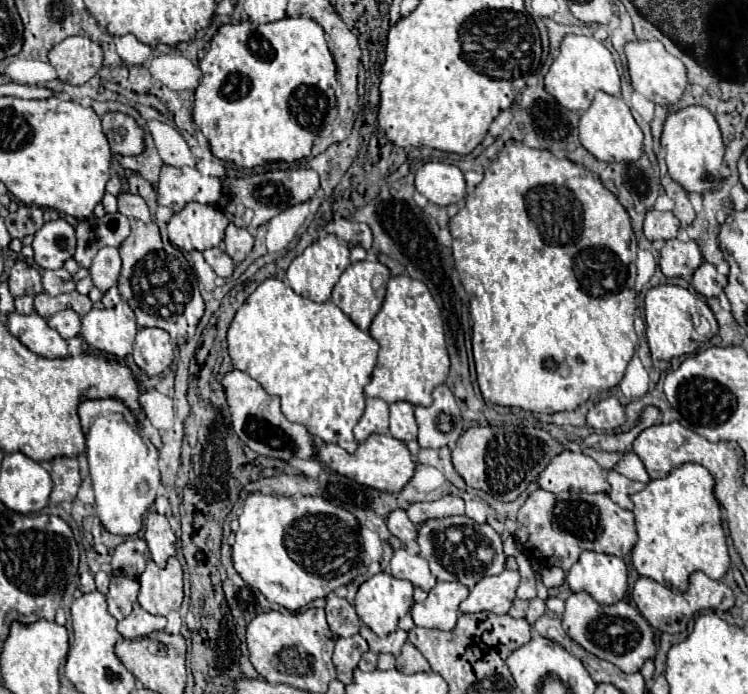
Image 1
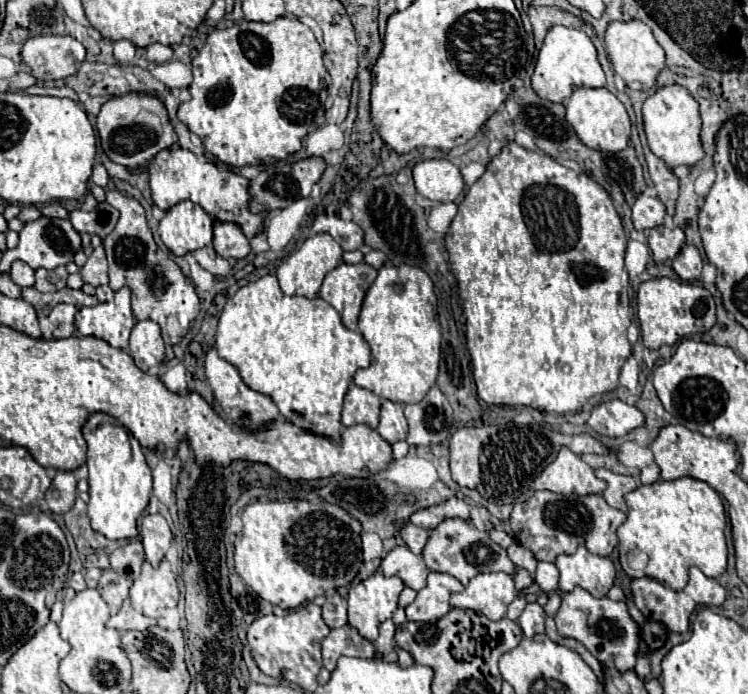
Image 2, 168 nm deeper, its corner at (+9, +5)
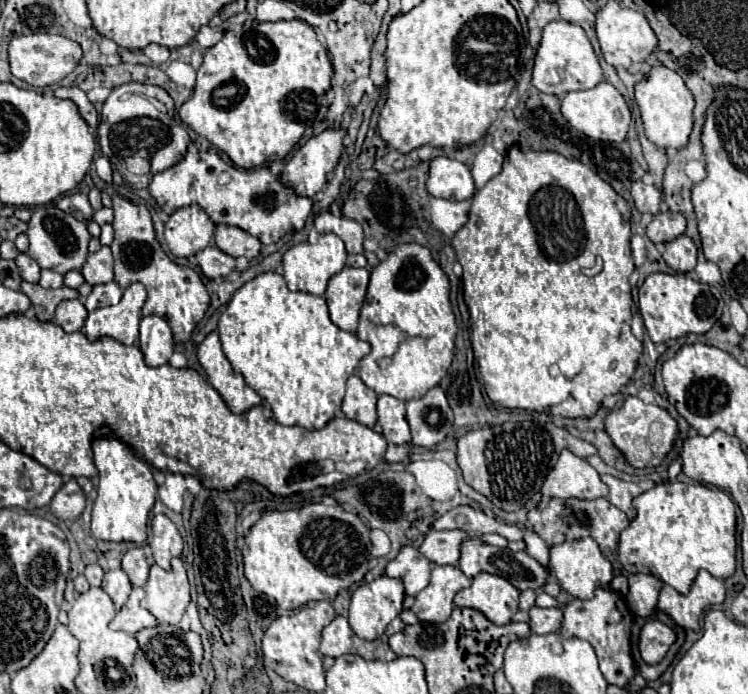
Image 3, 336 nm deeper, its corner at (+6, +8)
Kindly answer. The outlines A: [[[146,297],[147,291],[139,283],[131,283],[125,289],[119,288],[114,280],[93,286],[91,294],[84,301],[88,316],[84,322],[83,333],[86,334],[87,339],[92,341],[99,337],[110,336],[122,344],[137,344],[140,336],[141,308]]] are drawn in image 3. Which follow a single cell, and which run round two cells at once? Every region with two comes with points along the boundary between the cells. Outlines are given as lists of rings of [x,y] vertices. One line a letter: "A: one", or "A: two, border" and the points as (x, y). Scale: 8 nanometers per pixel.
A: two, border (123, 289), (120, 300), (116, 303), (99, 306), (88, 312)

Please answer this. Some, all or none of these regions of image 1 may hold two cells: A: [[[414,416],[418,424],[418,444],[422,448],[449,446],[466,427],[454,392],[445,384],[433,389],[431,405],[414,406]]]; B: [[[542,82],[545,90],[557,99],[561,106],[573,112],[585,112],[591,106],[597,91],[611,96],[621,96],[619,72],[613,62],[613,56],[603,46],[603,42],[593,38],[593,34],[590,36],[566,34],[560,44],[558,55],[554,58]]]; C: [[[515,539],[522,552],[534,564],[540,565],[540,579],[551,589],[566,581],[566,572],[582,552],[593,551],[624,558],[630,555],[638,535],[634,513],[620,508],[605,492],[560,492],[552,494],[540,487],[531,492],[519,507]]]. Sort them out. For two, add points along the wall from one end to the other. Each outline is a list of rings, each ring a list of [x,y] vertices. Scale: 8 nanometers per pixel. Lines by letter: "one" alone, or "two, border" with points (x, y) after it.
A: one
B: one
C: two, border (540, 567), (554, 565), (565, 573)

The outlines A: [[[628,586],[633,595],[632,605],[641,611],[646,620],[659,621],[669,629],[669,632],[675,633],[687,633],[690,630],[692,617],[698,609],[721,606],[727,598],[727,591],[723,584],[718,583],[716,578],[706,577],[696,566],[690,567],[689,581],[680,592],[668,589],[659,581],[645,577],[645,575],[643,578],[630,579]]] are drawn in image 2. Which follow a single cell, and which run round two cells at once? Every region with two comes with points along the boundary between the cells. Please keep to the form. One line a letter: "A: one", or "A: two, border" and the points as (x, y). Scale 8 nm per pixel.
A: one

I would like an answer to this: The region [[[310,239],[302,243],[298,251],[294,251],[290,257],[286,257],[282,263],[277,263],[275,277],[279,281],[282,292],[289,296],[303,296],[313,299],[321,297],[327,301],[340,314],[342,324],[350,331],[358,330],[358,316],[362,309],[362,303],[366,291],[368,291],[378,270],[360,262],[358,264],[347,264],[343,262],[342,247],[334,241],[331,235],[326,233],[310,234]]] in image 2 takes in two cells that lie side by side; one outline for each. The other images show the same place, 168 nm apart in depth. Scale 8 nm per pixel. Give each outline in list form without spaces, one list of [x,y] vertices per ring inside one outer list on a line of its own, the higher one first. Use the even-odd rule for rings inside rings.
[[[326,233],[310,234],[310,239],[306,239],[302,243],[302,247],[298,251],[294,251],[290,257],[286,257],[282,263],[277,263],[277,271],[275,277],[279,281],[282,292],[289,296],[303,296],[313,299],[319,296],[320,286],[322,285],[324,277],[332,269],[338,267],[343,263],[342,247],[334,241],[331,235]]]
[[[343,262],[323,279],[319,297],[338,311],[342,324],[350,331],[358,330],[358,316],[364,296],[377,275],[378,270],[368,263]]]

